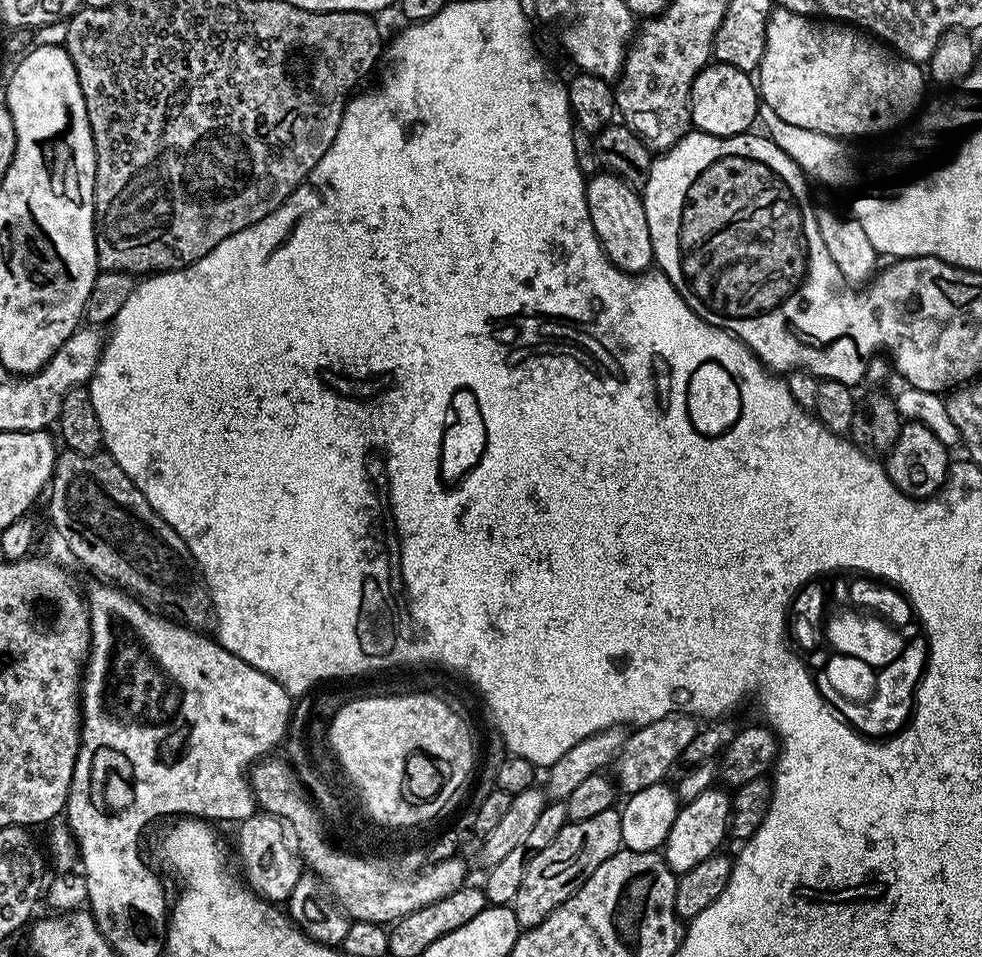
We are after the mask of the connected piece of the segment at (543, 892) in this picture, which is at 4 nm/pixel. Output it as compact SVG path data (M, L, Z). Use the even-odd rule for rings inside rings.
M615 807L602 810L594 818L582 818L569 822L565 828L558 830L558 838L546 846L526 866L526 874L522 877L522 886L518 886L518 894L512 899L510 907L518 918L521 929L527 930L538 926L566 898L570 898L610 858L622 848L622 818Z

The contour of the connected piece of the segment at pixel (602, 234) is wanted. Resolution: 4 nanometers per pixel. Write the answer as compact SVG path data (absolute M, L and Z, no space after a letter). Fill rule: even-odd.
M607 170L597 171L596 175L587 177L584 193L594 234L599 238L608 261L623 272L635 274L649 271L653 267L654 257L650 242L650 226L646 222L646 210L641 193L631 188L620 176Z

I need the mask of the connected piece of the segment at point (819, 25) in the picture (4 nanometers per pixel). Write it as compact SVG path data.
M773 7L766 26L766 50L762 54L762 62L758 69L758 95L763 107L774 110L774 114L778 114L778 118L782 118L782 122L790 122L790 126L802 126L802 130L814 130L823 136L835 136L837 138L876 136L879 132L888 132L915 114L916 107L919 106L920 99L924 96L924 80L926 84L926 72L921 65L906 59L899 52L889 48L887 44L865 34L855 26L849 26L843 22L833 22L827 18L799 16L798 13L785 8Z

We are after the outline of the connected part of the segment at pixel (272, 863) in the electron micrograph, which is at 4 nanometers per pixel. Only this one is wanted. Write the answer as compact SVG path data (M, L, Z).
M258 810L250 818L239 821L238 828L240 833L236 836L236 848L240 851L239 867L248 887L263 900L287 902L298 878L306 871L304 859L298 850L298 834L294 834L294 826L290 826L281 816Z

